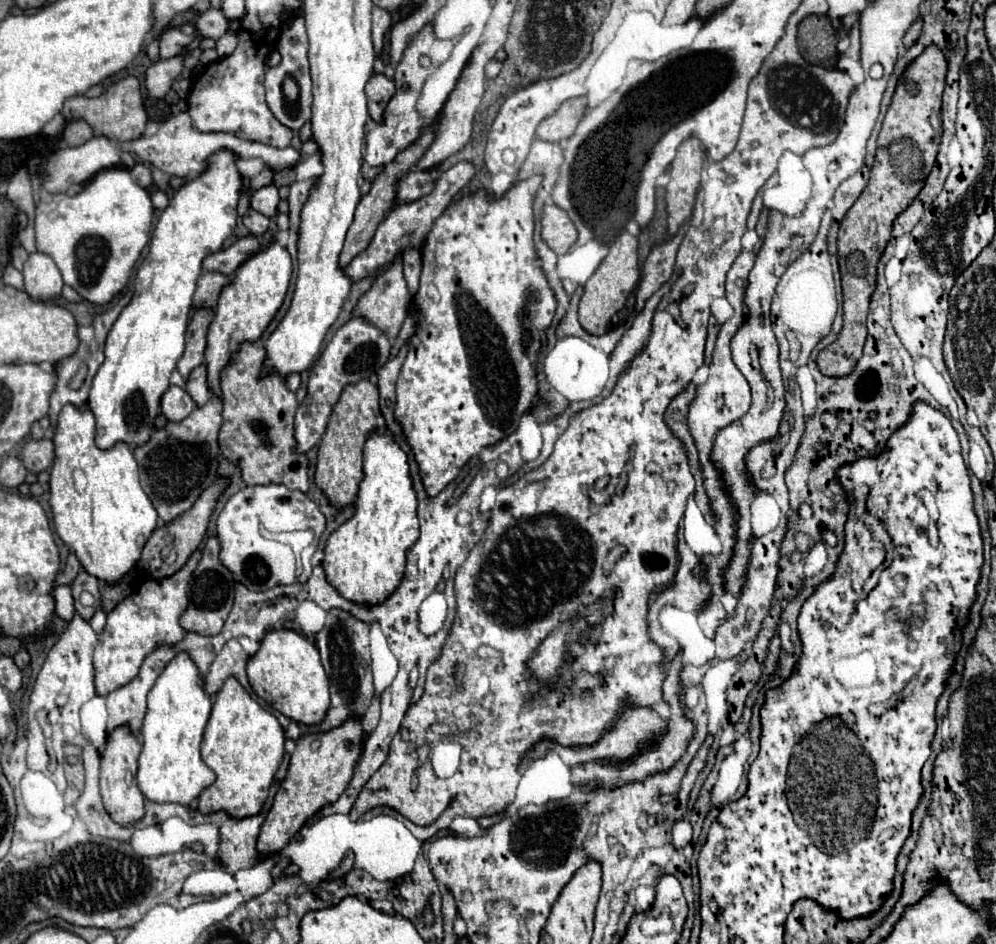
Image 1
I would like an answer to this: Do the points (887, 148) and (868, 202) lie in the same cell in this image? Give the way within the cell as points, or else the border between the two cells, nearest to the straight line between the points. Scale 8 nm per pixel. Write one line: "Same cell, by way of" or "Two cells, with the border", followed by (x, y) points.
Same cell, by way of (880, 176)

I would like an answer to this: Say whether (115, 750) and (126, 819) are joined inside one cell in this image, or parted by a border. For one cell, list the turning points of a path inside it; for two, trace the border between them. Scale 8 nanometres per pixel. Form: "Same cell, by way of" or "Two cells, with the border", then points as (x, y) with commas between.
Same cell, by way of (115, 775), (113, 788)

